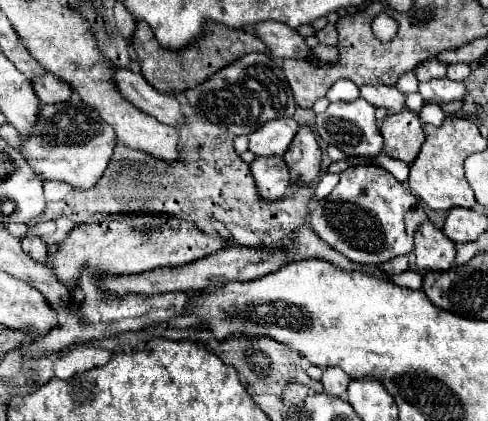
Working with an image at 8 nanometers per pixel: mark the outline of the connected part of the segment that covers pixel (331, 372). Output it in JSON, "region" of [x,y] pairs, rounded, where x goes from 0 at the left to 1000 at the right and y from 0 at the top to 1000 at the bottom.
{"region":[[[674,872],[662,881],[662,895],[658,895],[658,910],[666,919],[666,929],[674,938],[686,938],[686,943],[699,943],[707,929],[711,929],[711,914],[715,914],[715,895],[695,876],[695,872]]]}

